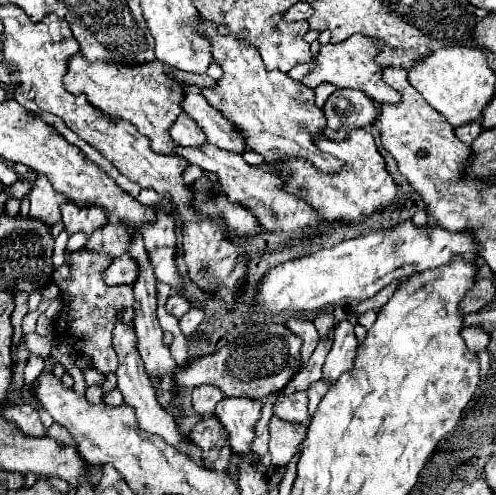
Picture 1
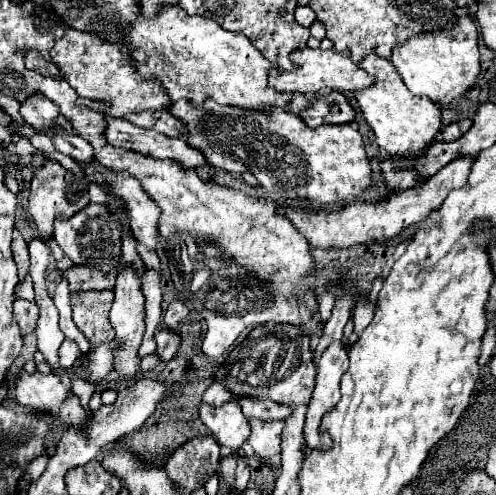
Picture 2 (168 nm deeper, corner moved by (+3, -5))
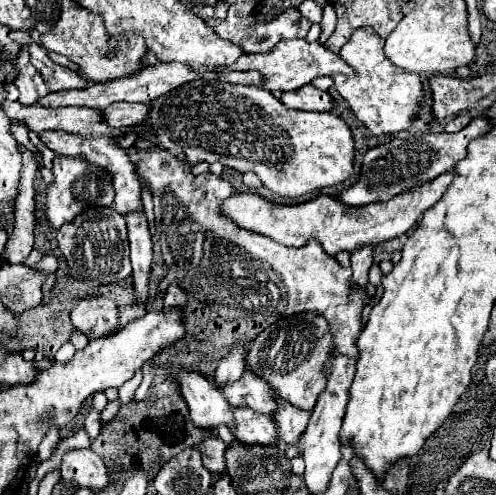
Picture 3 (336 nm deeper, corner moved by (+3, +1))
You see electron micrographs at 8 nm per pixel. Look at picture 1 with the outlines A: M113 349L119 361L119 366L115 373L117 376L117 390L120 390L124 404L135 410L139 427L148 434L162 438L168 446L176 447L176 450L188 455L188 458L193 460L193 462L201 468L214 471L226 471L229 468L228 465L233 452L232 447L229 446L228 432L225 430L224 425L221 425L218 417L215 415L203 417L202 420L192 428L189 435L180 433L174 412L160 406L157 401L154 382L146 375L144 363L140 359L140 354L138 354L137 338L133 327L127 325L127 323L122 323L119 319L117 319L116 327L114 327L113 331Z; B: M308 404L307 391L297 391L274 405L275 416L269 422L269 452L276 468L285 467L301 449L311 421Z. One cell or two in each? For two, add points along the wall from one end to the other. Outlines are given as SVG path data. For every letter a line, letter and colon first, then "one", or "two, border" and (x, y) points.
A: two, border (187, 435), (200, 449), (205, 467)
B: two, border (275, 415), (287, 421), (302, 423), (306, 427)

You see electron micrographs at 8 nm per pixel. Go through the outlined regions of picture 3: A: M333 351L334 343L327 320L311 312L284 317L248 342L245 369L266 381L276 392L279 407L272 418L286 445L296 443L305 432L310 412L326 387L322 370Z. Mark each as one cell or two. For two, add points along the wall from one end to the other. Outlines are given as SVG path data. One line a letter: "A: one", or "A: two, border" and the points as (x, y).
A: two, border (276, 394), (291, 405), (309, 412)

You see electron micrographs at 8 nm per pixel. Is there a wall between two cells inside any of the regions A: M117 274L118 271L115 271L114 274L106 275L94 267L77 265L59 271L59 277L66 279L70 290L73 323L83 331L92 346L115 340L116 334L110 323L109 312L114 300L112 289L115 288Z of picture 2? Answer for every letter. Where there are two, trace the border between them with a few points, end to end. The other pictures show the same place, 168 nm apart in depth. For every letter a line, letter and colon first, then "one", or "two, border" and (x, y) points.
A: two, border (111, 290), (87, 289), (70, 292)

